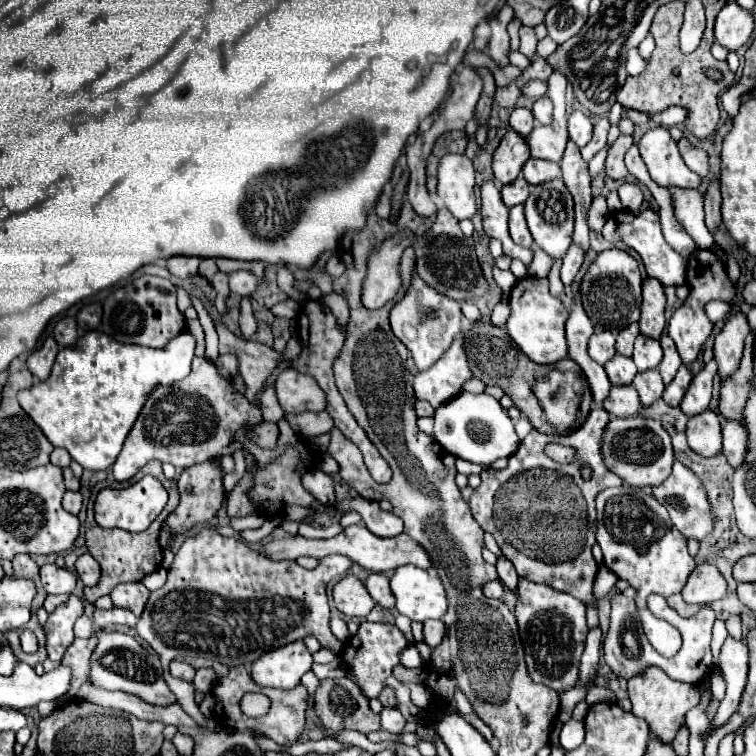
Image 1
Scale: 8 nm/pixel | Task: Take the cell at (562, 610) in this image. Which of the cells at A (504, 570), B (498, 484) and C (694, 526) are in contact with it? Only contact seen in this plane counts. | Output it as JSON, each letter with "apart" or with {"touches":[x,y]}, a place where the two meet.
{"A":{"touches":[517,585]},"B":{"touches":[554,589]},"C":"apart"}

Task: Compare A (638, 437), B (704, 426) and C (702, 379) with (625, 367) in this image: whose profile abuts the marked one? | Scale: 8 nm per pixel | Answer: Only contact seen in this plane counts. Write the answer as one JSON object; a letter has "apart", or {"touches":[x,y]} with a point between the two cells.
{"A":"apart","B":"apart","C":"apart"}

